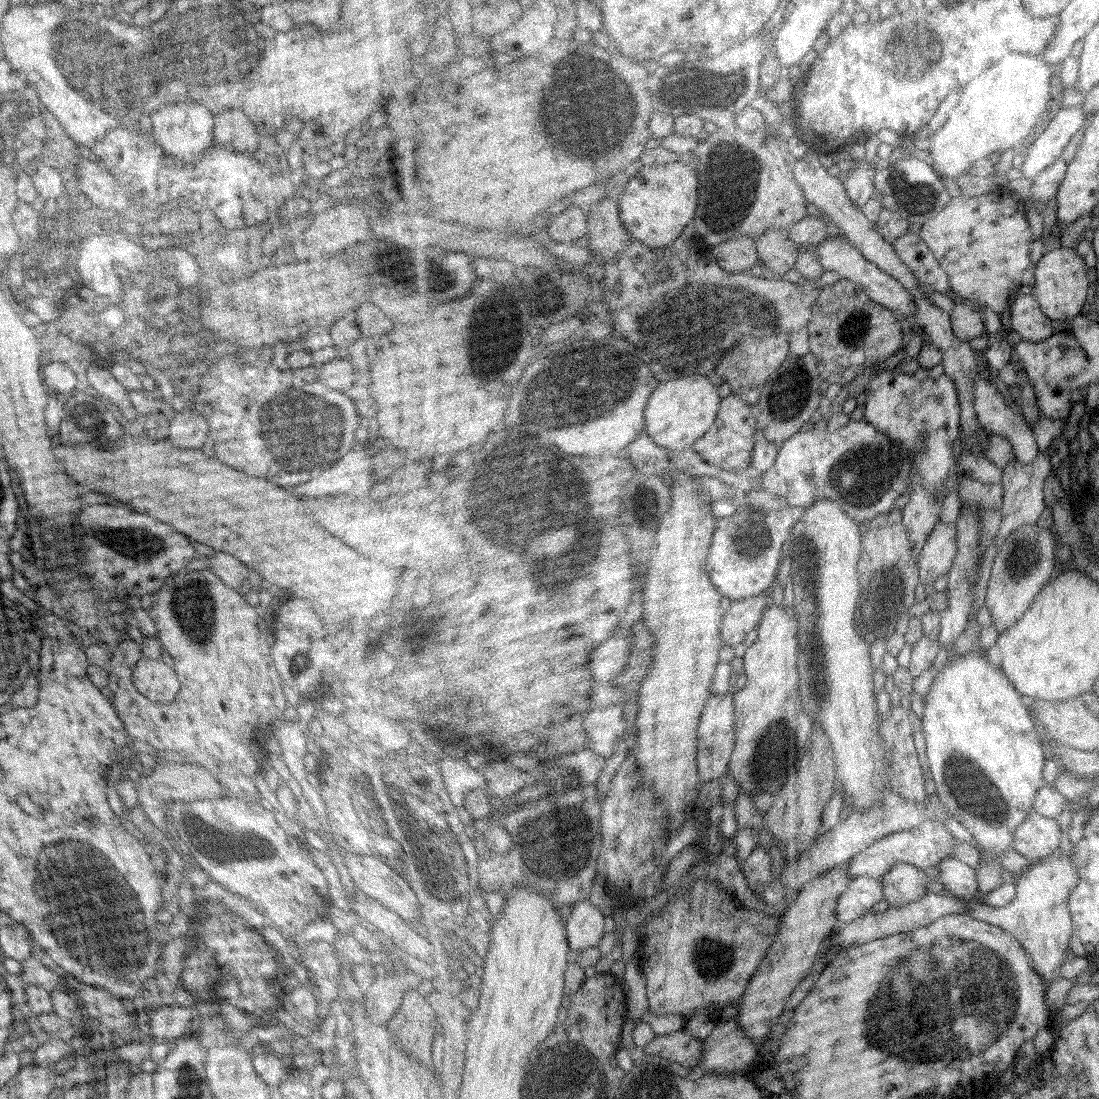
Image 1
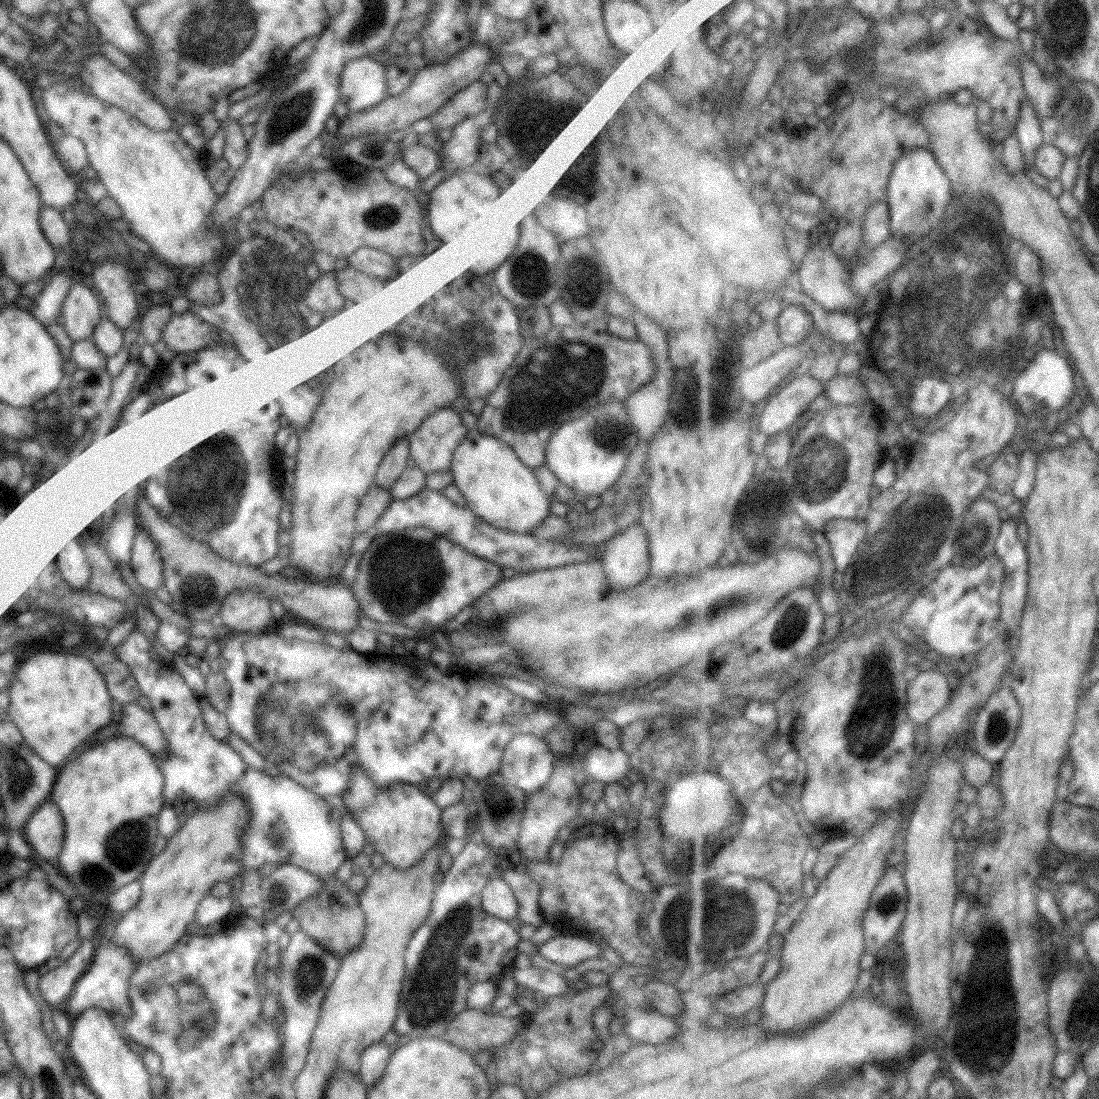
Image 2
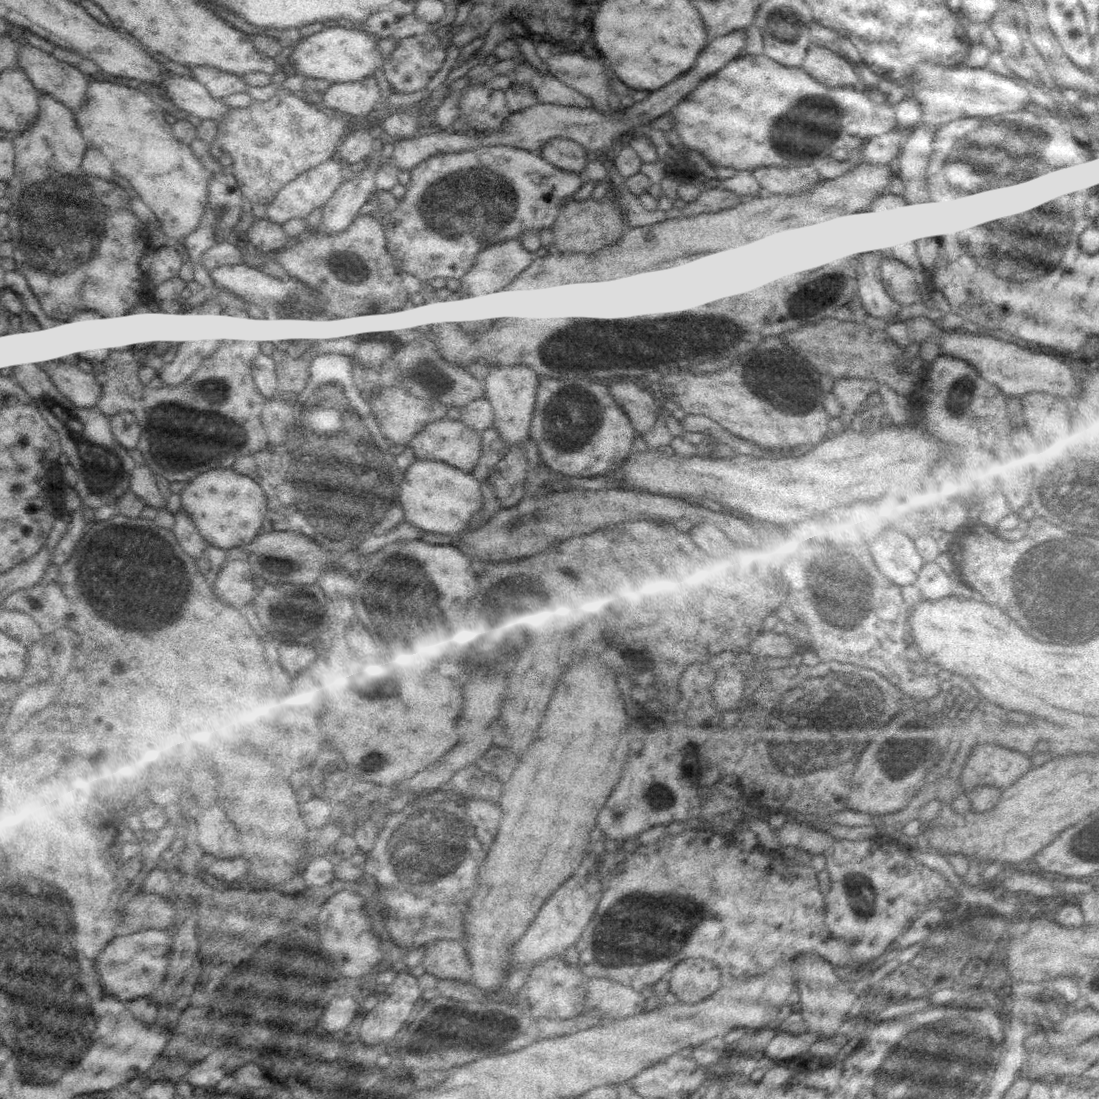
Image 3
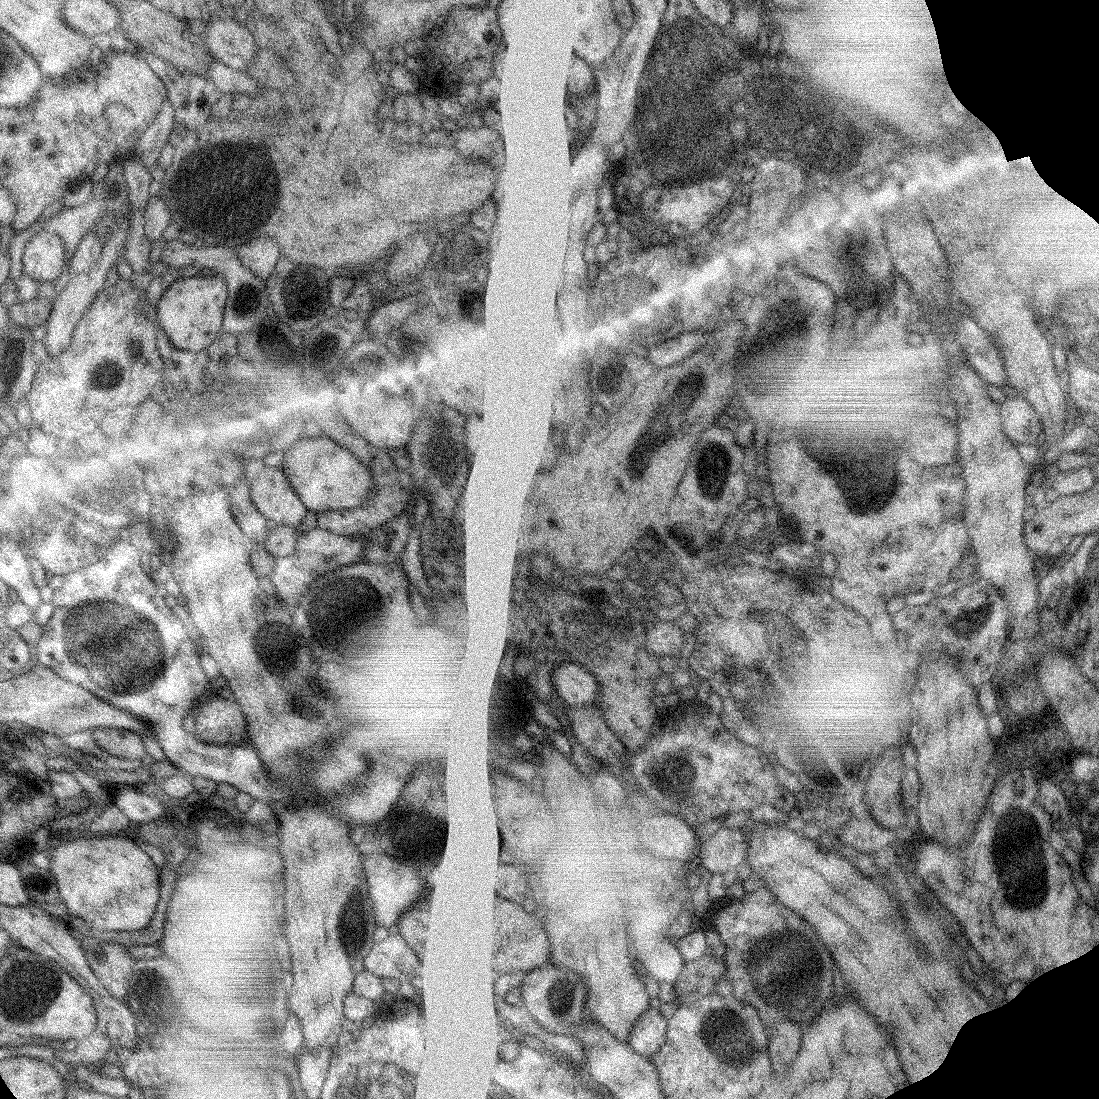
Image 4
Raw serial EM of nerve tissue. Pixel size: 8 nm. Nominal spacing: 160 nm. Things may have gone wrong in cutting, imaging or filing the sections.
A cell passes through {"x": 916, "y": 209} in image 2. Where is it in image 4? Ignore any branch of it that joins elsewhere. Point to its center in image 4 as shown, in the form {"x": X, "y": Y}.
{"x": 592, "y": 28}

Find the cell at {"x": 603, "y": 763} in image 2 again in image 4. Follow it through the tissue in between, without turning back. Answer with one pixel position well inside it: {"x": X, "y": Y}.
{"x": 667, "y": 639}

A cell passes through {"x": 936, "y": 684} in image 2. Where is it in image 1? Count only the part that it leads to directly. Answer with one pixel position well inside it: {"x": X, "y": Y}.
{"x": 154, "y": 680}

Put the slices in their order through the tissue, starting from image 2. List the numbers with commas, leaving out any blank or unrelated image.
2, 4, 3, 1

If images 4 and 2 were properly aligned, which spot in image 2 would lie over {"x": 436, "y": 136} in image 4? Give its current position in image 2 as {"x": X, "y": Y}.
{"x": 776, "y": 218}

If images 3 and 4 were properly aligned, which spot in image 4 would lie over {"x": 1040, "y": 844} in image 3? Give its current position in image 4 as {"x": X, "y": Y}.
{"x": 990, "y": 803}

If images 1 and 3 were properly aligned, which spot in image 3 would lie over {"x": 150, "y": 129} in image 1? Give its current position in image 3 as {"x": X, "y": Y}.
{"x": 108, "y": 998}

